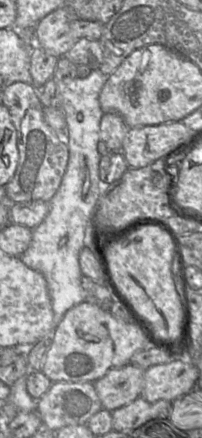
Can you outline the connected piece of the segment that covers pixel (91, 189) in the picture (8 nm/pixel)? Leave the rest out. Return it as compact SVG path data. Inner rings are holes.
M99 69L92 70L86 78L74 78L61 94L56 90L56 104L62 110L67 126L67 167L57 192L49 201L47 216L33 229L30 246L19 256L26 266L45 277L55 328L69 309L85 301L79 254L87 245L92 215L104 194L104 184L99 177L101 155L97 144L100 141L100 121L104 114L99 94L107 77Z

